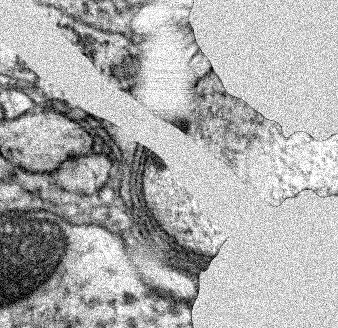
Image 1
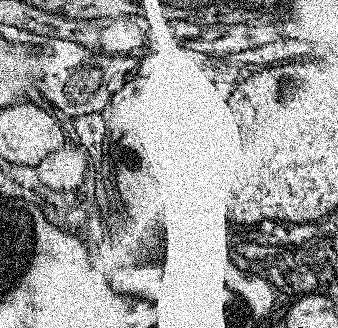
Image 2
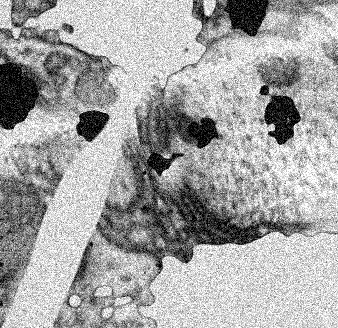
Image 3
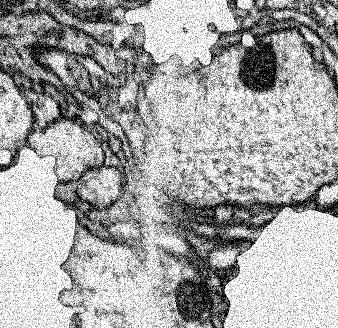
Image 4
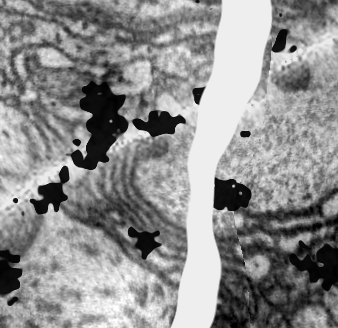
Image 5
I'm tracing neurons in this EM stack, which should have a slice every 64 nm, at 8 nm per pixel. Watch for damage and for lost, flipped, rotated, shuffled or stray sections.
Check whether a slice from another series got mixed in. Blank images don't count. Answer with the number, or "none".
none

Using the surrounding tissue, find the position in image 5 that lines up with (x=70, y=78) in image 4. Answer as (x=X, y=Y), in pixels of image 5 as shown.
(x=20, y=64)

